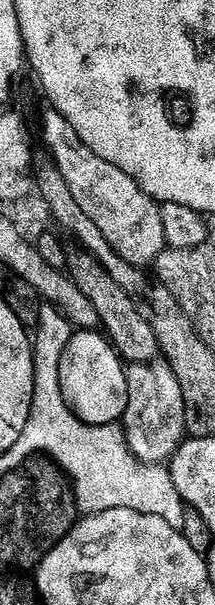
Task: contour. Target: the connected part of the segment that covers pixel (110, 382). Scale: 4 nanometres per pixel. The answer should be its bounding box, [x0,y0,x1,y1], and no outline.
[55,332,129,426]

